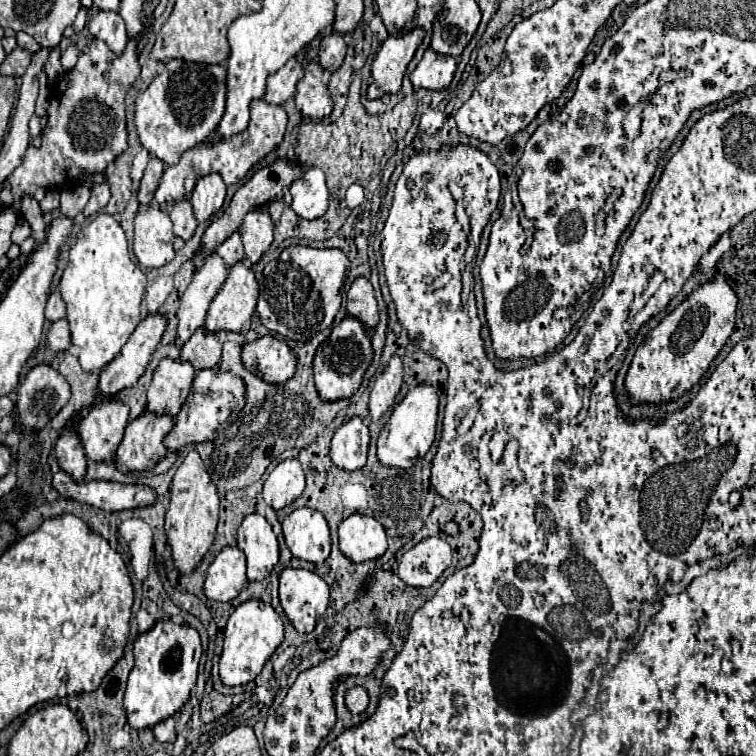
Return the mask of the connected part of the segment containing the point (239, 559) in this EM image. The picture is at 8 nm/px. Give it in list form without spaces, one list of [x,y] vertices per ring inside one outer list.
[[[224,547],[208,567],[206,583],[204,583],[206,597],[212,601],[232,601],[246,585],[248,585],[248,579],[246,579],[246,557],[244,557],[244,553],[238,547]]]

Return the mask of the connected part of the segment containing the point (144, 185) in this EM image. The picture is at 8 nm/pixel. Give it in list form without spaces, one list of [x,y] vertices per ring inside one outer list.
[[[152,157],[148,167],[146,167],[146,171],[144,171],[144,177],[142,177],[142,183],[140,183],[140,191],[138,191],[140,205],[150,205],[152,203],[162,173],[164,173],[164,163],[160,159]]]

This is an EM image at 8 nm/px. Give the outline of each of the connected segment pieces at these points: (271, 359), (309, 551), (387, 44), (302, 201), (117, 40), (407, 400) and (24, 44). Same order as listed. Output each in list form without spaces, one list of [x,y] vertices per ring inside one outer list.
[[[264,335],[242,349],[244,363],[268,383],[286,383],[296,373],[296,355],[280,339]]]
[[[302,507],[292,511],[282,523],[282,533],[286,547],[302,561],[324,563],[330,555],[328,523],[316,509]]]
[[[416,27],[402,35],[388,35],[382,41],[372,61],[372,85],[368,87],[368,99],[378,99],[384,93],[396,95],[402,87],[402,75],[414,57],[414,51],[424,39],[424,29]]]
[[[318,167],[306,169],[304,175],[290,185],[290,195],[292,209],[302,219],[318,219],[328,209],[328,187]]]
[[[96,13],[90,23],[88,23],[90,33],[96,39],[102,39],[112,51],[114,55],[122,55],[126,43],[128,43],[128,35],[124,29],[124,21],[120,21],[118,13]]]
[[[418,385],[394,407],[388,423],[382,427],[378,437],[378,461],[386,467],[408,469],[426,455],[436,435],[438,417],[438,393],[434,387]]]
[[[24,31],[16,33],[16,39],[18,39],[18,47],[22,47],[22,49],[28,49],[28,51],[32,51],[32,53],[36,53],[36,51],[40,49],[40,45],[36,43],[36,39],[34,39],[32,35],[24,33]]]

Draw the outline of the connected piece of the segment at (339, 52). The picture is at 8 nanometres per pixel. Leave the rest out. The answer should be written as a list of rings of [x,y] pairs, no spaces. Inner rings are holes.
[[[326,33],[320,43],[320,67],[328,71],[336,71],[346,55],[346,41],[338,33]]]

